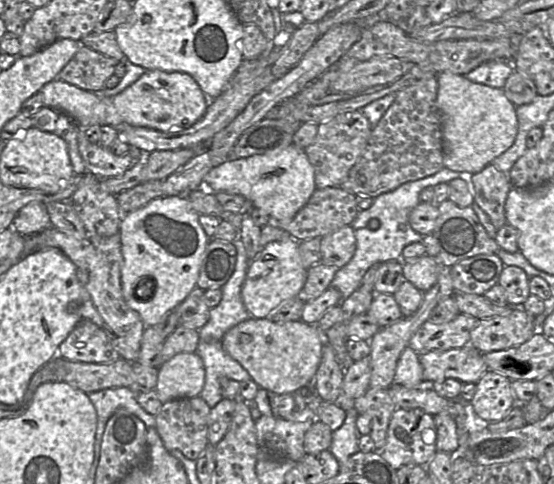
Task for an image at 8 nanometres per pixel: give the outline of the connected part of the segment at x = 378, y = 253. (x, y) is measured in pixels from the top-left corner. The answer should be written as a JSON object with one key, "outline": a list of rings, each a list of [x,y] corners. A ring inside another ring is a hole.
{"outline":[[[443,167],[434,175],[405,183],[391,192],[377,196],[374,198],[371,207],[367,210],[358,210],[350,226],[355,232],[355,253],[346,265],[337,270],[330,287],[337,289],[341,293],[342,300],[345,300],[359,288],[364,275],[371,266],[391,260],[400,260],[405,246],[411,243],[421,242],[423,239],[422,235],[412,229],[409,222],[411,211],[421,202],[421,192],[427,187],[448,183],[454,179],[462,178],[462,180],[469,182],[471,175],[473,174],[459,173]],[[371,219],[377,219],[380,222],[379,228],[375,231],[367,228]]]}

